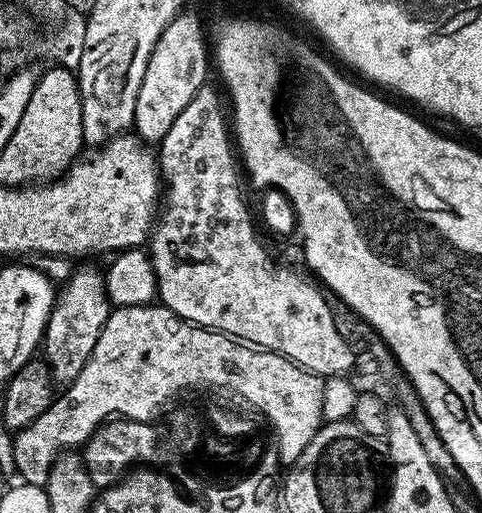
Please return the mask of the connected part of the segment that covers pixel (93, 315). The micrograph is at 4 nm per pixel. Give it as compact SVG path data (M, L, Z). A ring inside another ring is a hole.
M80 269L59 290L52 314L48 317L48 325L44 329L42 342L42 360L48 366L52 380L57 386L67 387L82 371L86 359L90 359L90 351L94 351L94 343L98 343L98 335L102 335L103 325L106 324L110 312L108 286L103 272L96 269Z

